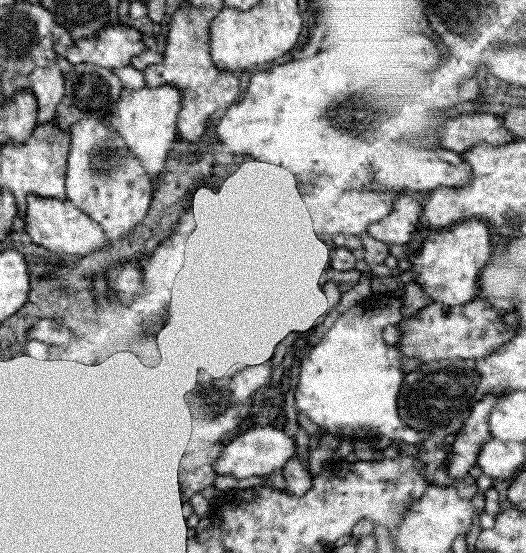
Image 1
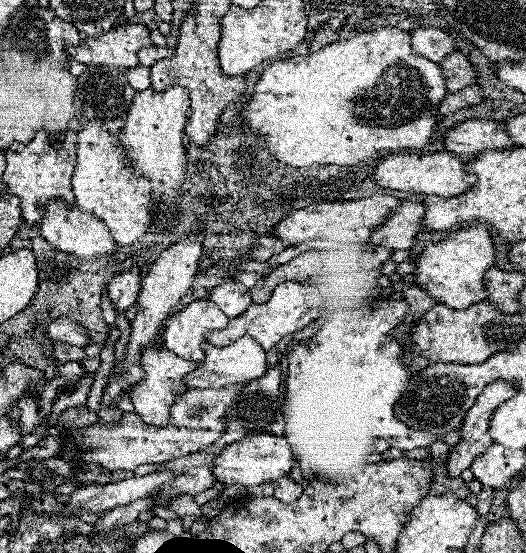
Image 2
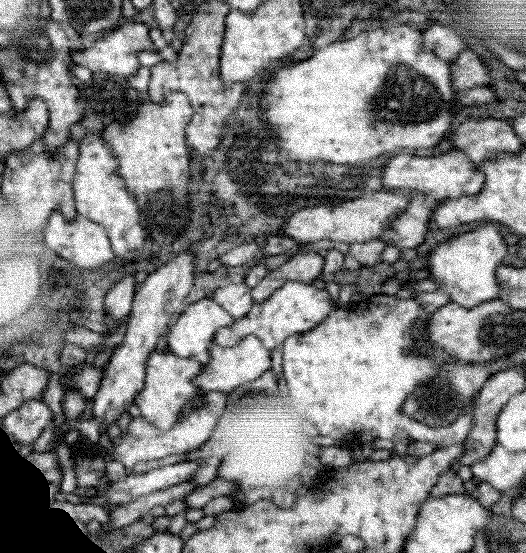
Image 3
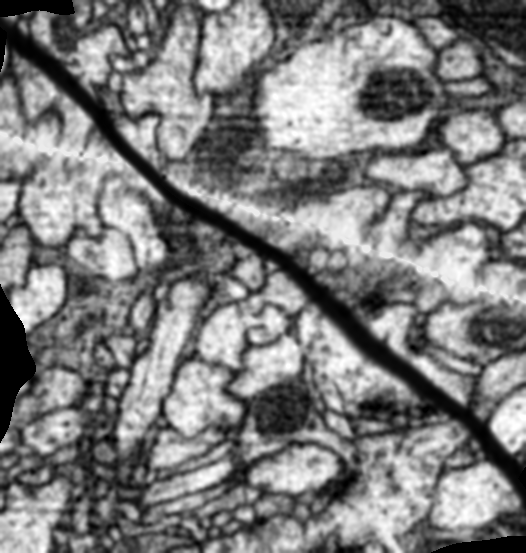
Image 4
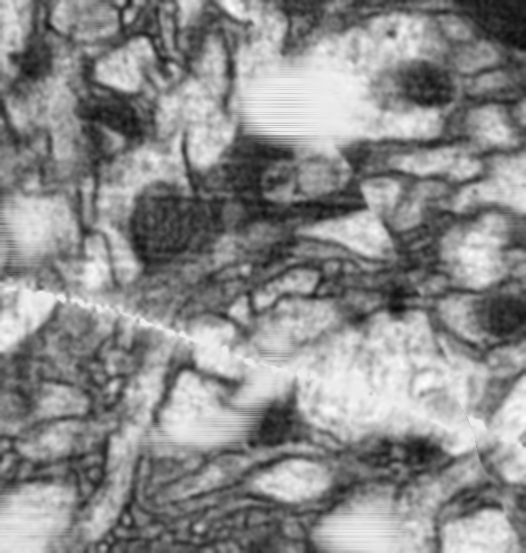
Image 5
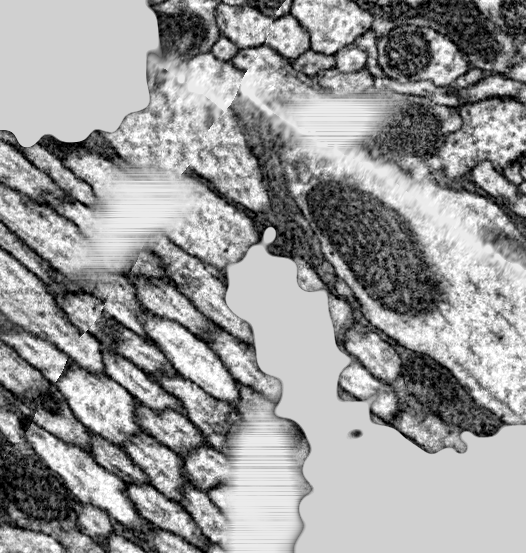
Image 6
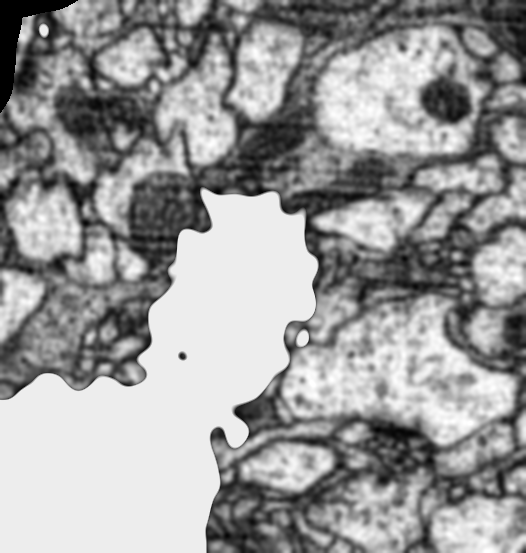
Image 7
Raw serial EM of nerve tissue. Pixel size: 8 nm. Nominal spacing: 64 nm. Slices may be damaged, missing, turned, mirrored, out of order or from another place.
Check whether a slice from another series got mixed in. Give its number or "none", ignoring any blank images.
6

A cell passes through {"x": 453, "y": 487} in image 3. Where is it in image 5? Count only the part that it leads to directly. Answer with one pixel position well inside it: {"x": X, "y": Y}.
{"x": 455, "y": 508}

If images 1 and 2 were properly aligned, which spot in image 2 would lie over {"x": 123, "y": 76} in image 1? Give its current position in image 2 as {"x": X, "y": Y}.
{"x": 130, "y": 70}

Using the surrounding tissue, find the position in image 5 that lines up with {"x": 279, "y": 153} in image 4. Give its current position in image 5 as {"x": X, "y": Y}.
{"x": 305, "y": 166}

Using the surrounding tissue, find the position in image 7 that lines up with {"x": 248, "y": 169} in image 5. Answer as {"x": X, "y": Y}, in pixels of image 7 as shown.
{"x": 248, "y": 159}

